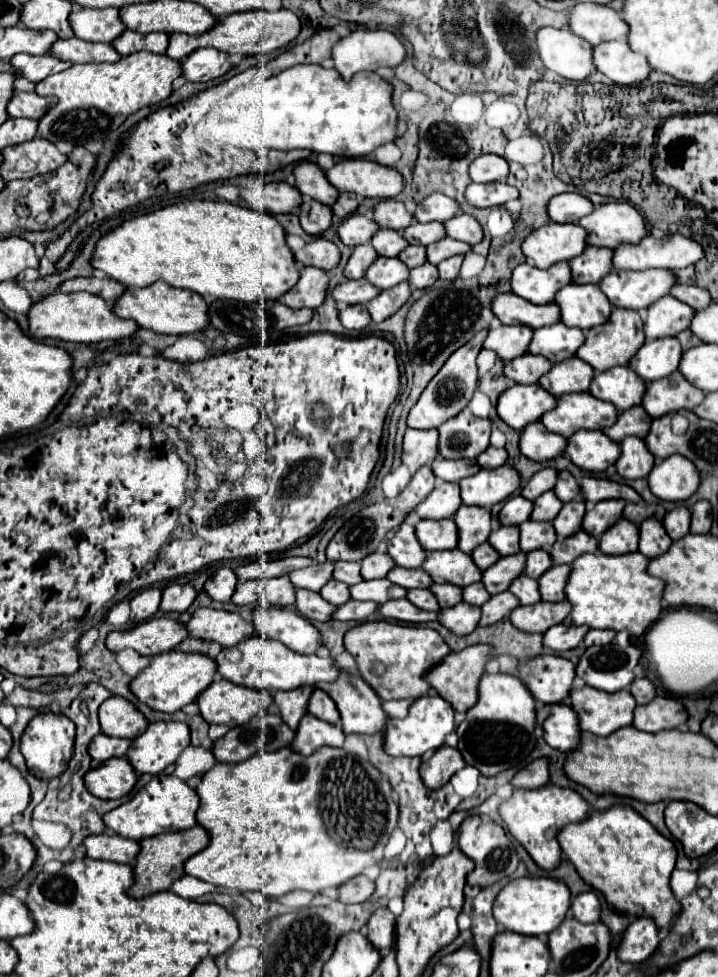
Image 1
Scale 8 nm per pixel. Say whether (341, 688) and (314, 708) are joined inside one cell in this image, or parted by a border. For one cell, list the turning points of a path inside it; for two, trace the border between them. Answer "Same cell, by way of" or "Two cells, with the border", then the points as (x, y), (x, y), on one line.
Two cells, with the border (315, 688), (323, 690), (323, 692), (329, 694), (329, 696), (334, 700), (334, 703), (337, 705), (338, 713), (340, 714), (340, 724)

